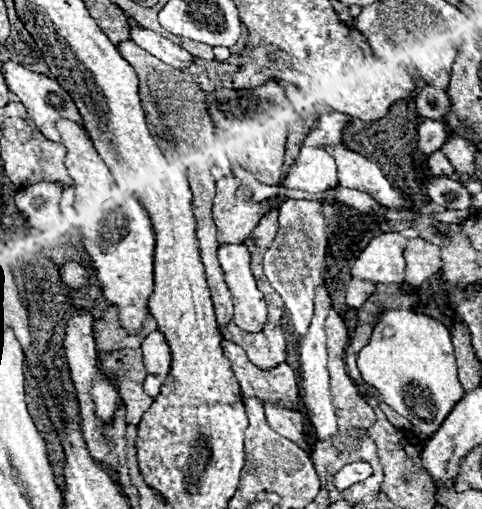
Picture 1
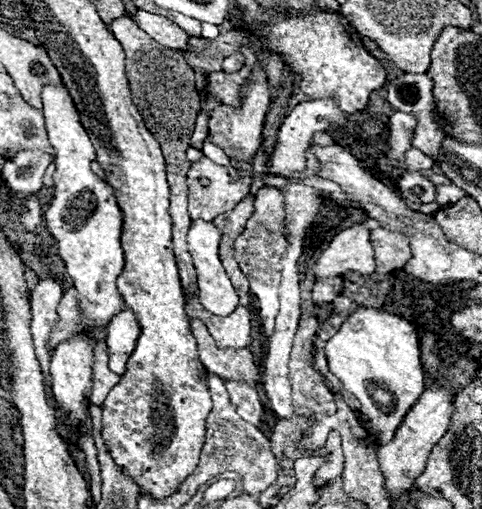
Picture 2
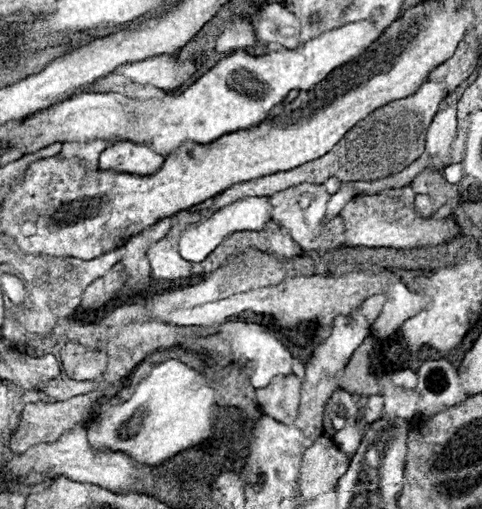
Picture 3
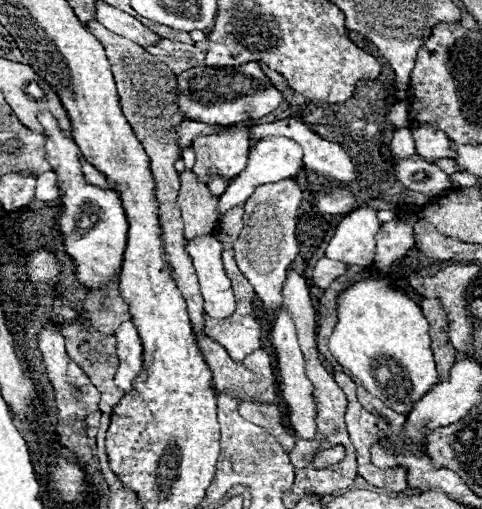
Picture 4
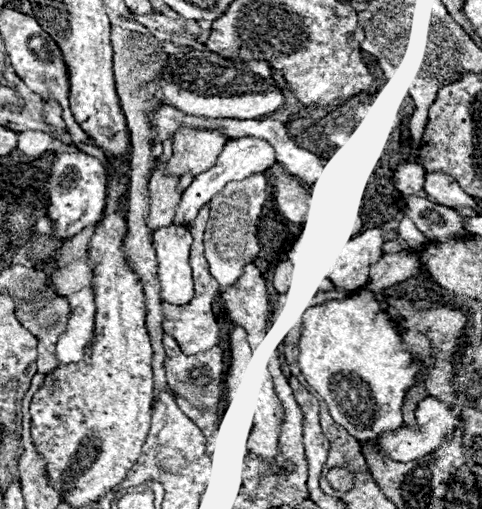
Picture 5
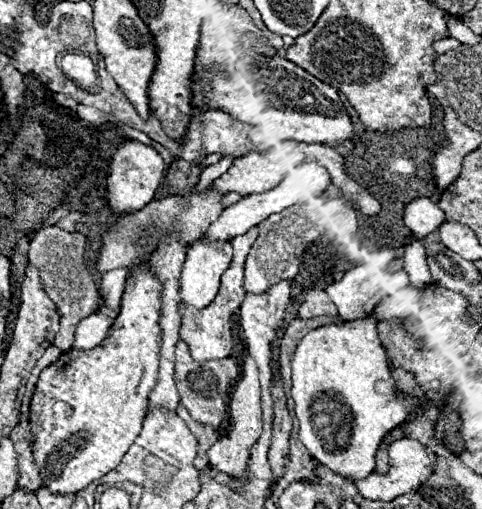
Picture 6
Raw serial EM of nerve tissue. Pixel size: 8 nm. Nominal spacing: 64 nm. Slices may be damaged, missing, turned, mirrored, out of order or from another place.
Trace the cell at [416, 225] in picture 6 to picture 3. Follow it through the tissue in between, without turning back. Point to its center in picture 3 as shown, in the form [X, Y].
[375, 409]

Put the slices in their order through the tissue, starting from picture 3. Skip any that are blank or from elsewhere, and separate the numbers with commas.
3, 2, 1, 4, 5, 6

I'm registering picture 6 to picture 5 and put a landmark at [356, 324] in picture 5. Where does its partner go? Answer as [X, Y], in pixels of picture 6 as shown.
[350, 355]

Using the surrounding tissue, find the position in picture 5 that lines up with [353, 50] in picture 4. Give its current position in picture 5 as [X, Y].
[361, 69]

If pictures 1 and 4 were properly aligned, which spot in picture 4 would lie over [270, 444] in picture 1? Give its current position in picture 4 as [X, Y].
[244, 430]

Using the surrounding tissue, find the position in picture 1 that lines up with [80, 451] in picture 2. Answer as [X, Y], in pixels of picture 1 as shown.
[120, 472]

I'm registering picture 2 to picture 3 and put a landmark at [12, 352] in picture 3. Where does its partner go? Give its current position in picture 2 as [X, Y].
[285, 499]

